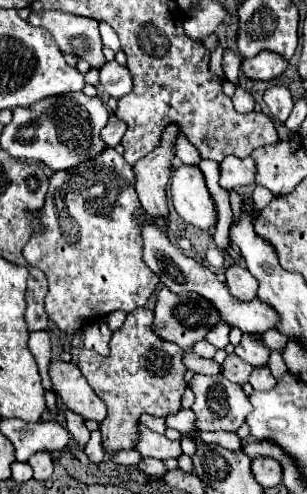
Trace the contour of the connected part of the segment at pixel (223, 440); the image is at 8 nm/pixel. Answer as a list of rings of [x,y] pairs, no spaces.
[[[218,430],[218,432],[202,432],[200,438],[208,444],[218,444],[226,450],[240,450],[242,448],[242,440],[238,438],[236,432],[224,432],[224,430]]]

